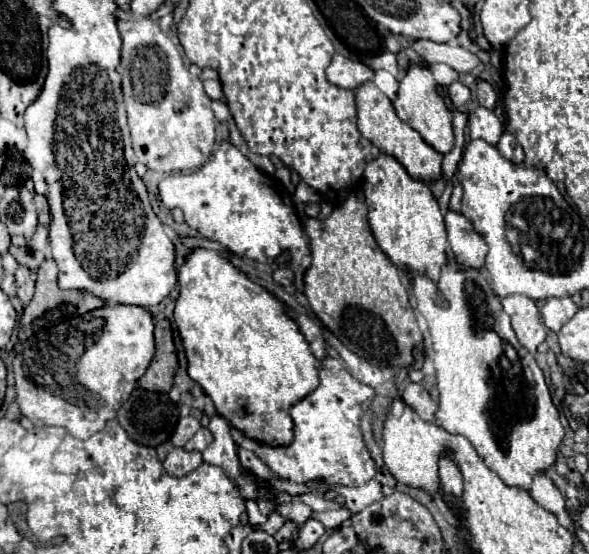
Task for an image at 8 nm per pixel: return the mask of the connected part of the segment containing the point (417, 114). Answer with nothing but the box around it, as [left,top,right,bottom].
[395,64,457,154]

